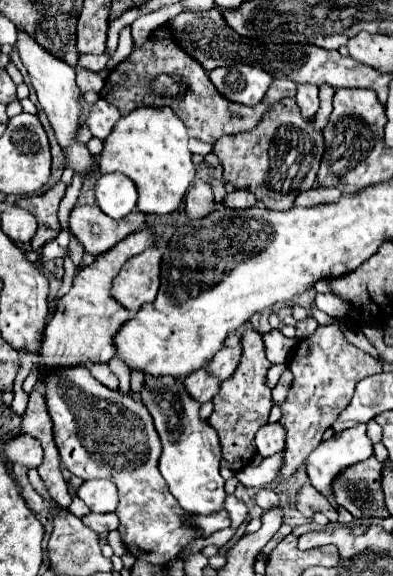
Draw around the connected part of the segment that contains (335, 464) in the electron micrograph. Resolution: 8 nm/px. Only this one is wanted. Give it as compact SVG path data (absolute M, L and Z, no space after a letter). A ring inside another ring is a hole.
M359 423L327 441L321 441L307 459L309 481L319 489L319 493L331 495L331 483L337 473L353 463L365 461L369 455L373 455L373 443L367 437L367 427Z

